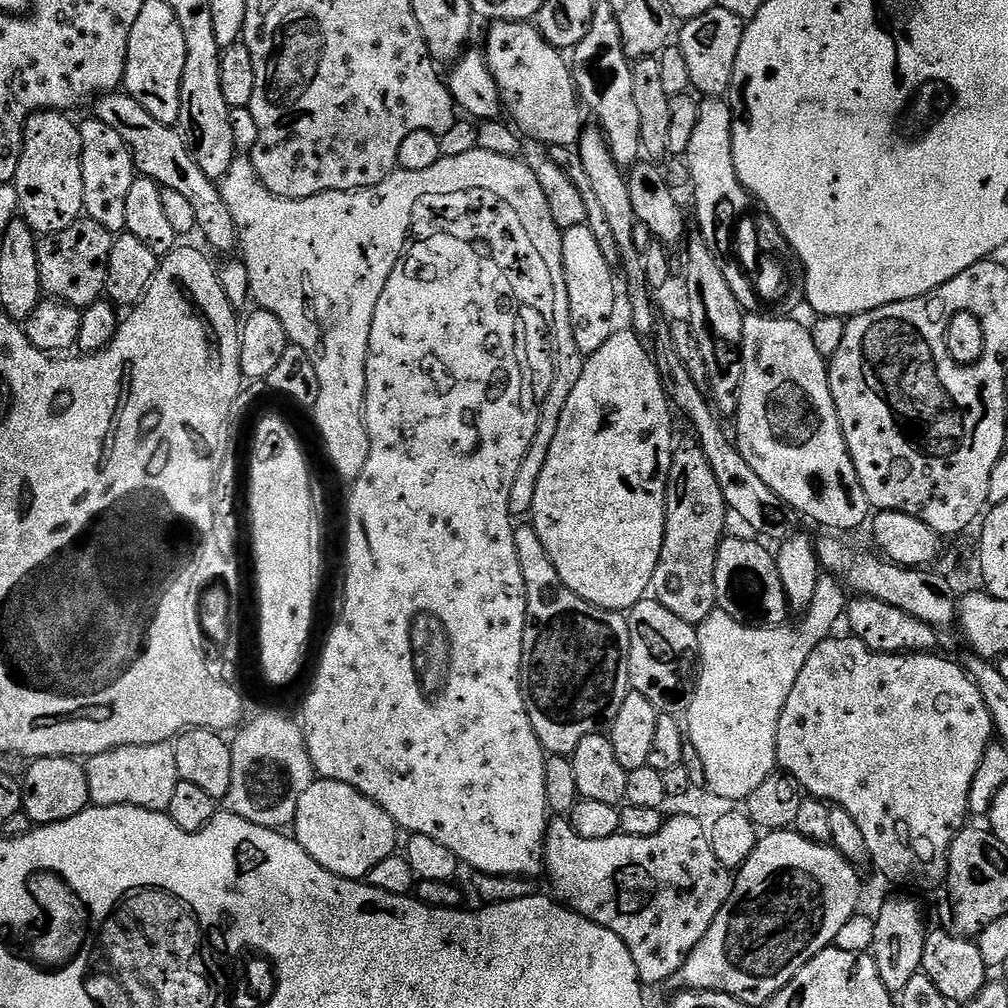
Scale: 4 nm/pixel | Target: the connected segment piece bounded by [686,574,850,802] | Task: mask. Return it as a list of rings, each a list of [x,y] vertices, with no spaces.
[[[831,574],[821,575],[820,585],[816,591],[816,597],[812,603],[812,607],[807,609],[806,615],[803,617],[804,625],[795,632],[789,626],[757,626],[754,624],[746,624],[742,620],[737,620],[735,616],[726,614],[722,611],[715,611],[710,614],[710,618],[706,618],[696,628],[696,636],[700,640],[700,666],[698,669],[698,679],[696,682],[696,693],[694,694],[694,702],[690,706],[690,710],[686,713],[686,738],[692,744],[695,750],[698,750],[699,757],[702,758],[702,770],[706,770],[706,782],[708,783],[707,791],[713,792],[720,800],[740,800],[747,801],[750,794],[754,794],[754,790],[758,790],[758,786],[762,786],[762,782],[766,782],[766,778],[770,778],[773,772],[777,771],[776,762],[776,739],[778,738],[778,722],[782,718],[782,710],[786,706],[786,698],[790,698],[790,690],[794,690],[794,682],[798,682],[798,674],[802,674],[802,666],[806,666],[806,658],[810,658],[810,654],[816,649],[823,640],[829,639],[833,635],[832,627],[836,624],[836,619],[845,615],[846,609],[850,603],[849,597],[846,595],[846,589]]]

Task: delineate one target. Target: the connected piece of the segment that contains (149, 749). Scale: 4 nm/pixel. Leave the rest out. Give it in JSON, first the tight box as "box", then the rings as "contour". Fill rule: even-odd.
{"box":[87,743,180,812],"contour":[[[171,743],[150,746],[122,746],[97,756],[87,757],[90,801],[95,806],[138,806],[155,812],[167,812],[174,786],[178,786],[180,774],[178,762],[174,762]]]}

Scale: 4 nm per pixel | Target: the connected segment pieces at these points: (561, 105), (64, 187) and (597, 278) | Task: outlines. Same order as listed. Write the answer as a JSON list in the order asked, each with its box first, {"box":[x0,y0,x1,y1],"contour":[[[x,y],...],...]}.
[{"box":[486,20,586,149],"contour":[[[497,20],[488,32],[486,59],[494,78],[500,87],[500,99],[512,120],[532,140],[548,144],[549,149],[570,148],[580,143],[580,134],[586,127],[586,121],[580,117],[582,101],[576,91],[576,82],[572,79],[572,70],[565,53],[554,47],[540,32],[535,23],[523,20]]]},{"box":[14,110,84,236],"contour":[[[60,110],[34,112],[24,127],[24,153],[14,181],[22,219],[40,236],[58,234],[84,211],[82,194],[82,134],[77,121]]]},{"box":[562,224,616,357],"contour":[[[587,224],[563,229],[562,238],[562,262],[566,274],[566,288],[568,290],[568,301],[572,314],[571,341],[576,342],[575,351],[590,357],[601,348],[601,346],[612,337],[616,324],[616,276],[608,265],[608,256],[604,253],[601,237],[597,236]]]}]

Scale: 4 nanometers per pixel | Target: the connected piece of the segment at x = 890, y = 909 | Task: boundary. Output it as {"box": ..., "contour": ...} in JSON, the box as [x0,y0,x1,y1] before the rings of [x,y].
{"box":[871,895,927,994],"contour":[[[909,895],[890,897],[875,913],[874,942],[871,953],[875,958],[882,982],[886,983],[888,992],[898,994],[905,989],[910,979],[919,975],[924,961],[925,938],[927,929],[919,906]]]}

